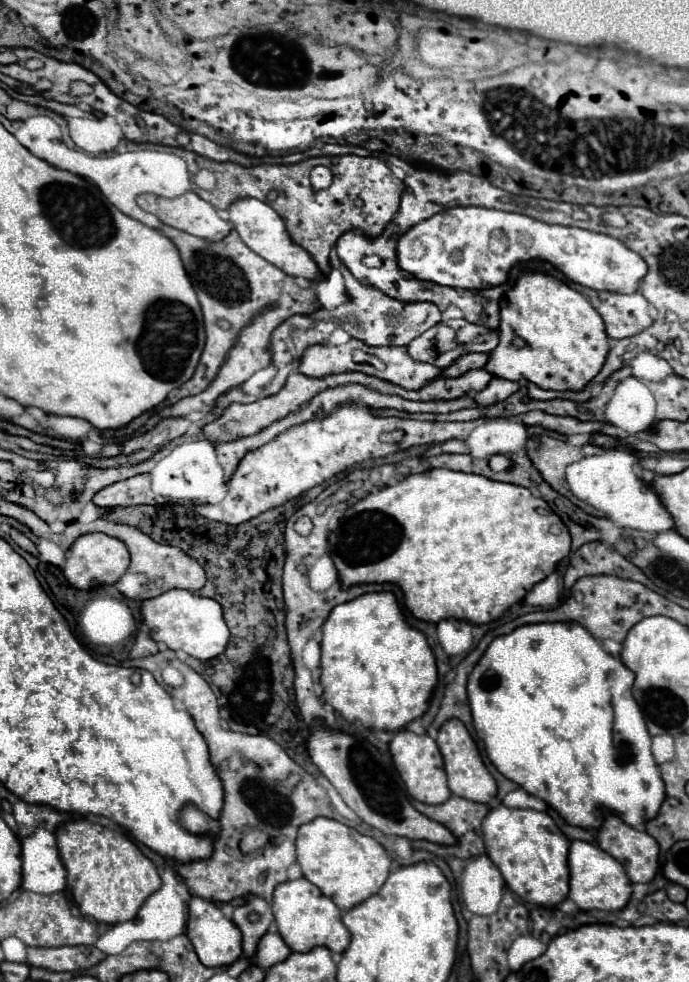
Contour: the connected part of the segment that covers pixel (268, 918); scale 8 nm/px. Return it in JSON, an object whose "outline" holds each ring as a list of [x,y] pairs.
{"outline":[[[248,895],[246,903],[234,909],[232,921],[242,931],[244,937],[244,955],[252,957],[260,937],[268,931],[268,925],[274,921],[270,905],[256,895]]]}

